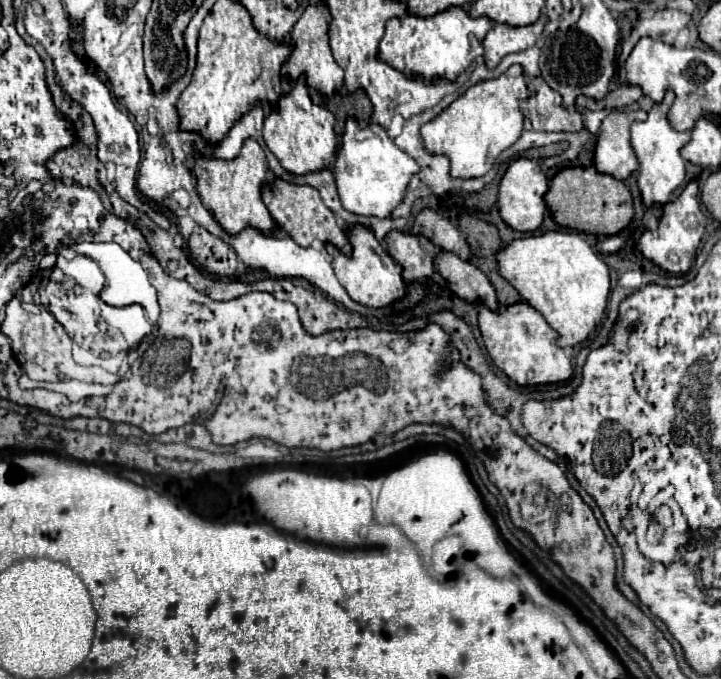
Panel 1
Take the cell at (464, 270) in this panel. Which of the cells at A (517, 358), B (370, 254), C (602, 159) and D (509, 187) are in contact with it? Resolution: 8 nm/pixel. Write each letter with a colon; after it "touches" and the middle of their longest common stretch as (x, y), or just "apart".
A: touches (489, 308)
B: apart
C: apart
D: apart

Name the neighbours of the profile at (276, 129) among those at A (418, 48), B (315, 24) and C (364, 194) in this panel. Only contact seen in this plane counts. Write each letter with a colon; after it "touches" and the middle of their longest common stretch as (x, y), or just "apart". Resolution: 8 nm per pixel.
A: apart
B: touches (304, 81)
C: touches (336, 153)

